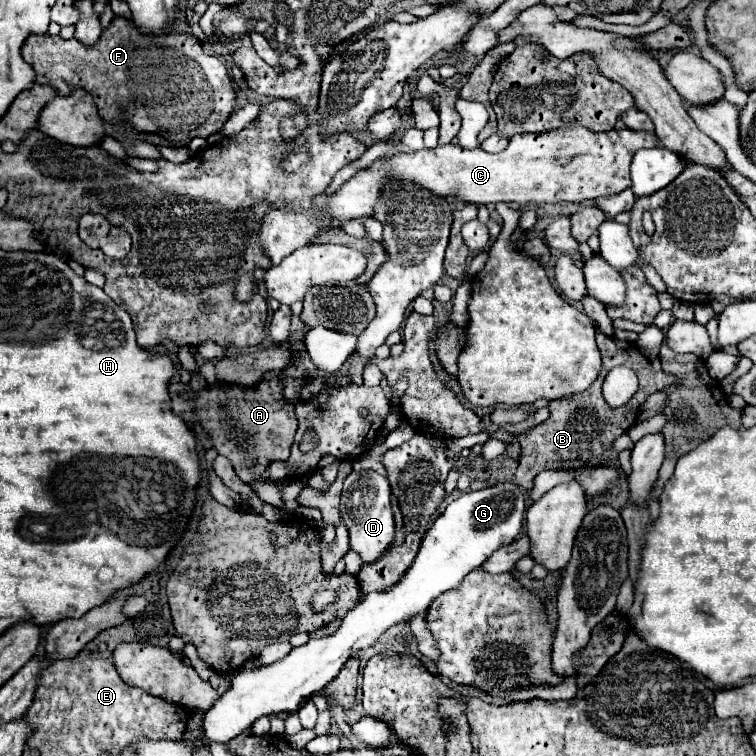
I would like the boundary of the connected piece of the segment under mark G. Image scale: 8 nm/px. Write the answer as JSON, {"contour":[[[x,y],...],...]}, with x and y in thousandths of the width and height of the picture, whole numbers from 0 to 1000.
{"contour":[[[664,638],[640,648],[624,648],[598,661],[590,675],[571,690],[561,706],[556,728],[545,749],[534,757],[532,767],[505,783],[484,786],[468,804],[458,810],[447,833],[426,844],[410,844],[407,852],[386,857],[386,862],[357,878],[344,881],[336,889],[312,889],[307,907],[291,921],[291,926],[270,944],[270,984],[304,981],[323,963],[352,944],[392,942],[405,923],[426,913],[452,886],[460,868],[476,860],[492,857],[500,844],[521,825],[537,825],[550,812],[563,810],[569,796],[582,786],[603,778],[619,757],[638,749],[651,730],[677,720],[690,701],[696,664],[688,643]]]}

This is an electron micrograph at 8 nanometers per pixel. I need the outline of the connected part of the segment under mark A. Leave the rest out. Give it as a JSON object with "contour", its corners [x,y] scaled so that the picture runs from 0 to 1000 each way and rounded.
{"contour":[[[370,492],[349,495],[349,500],[333,513],[286,505],[283,511],[272,511],[265,521],[254,521],[259,553],[280,577],[288,601],[299,603],[307,611],[320,638],[333,638],[339,632],[349,635],[349,619],[362,611],[362,603],[384,603],[394,556],[389,550],[389,537],[376,526],[370,529]]]}

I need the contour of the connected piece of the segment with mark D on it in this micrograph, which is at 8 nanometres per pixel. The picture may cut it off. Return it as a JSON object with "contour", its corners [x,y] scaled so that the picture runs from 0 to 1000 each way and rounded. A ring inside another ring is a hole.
{"contour":[[[495,622],[466,624],[455,635],[450,683],[458,688],[463,704],[463,725],[479,735],[479,743],[500,741],[521,714],[521,683],[516,675],[513,632]]]}

